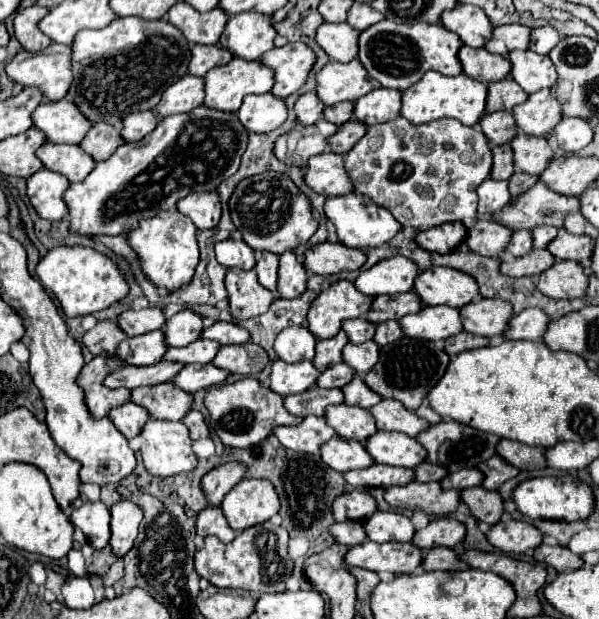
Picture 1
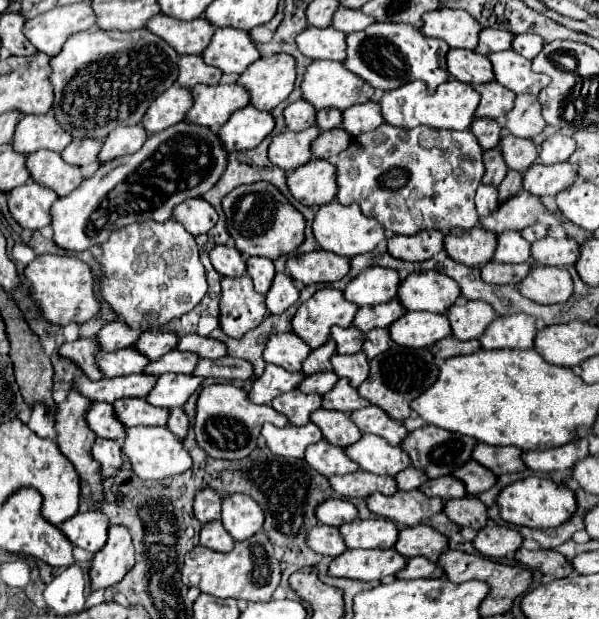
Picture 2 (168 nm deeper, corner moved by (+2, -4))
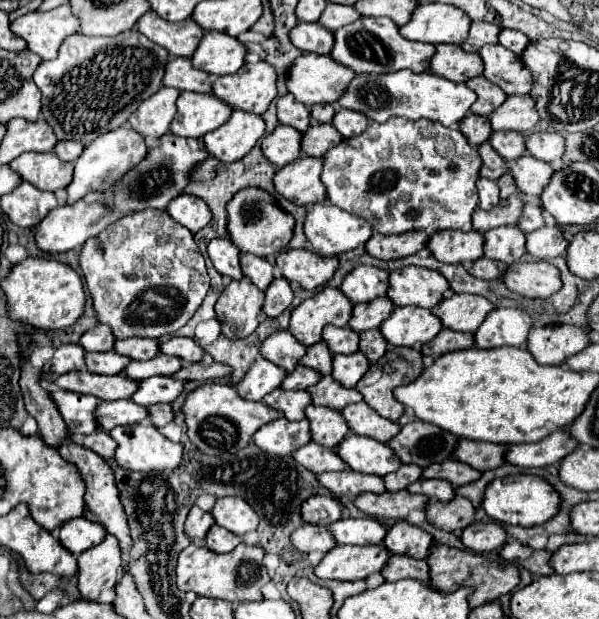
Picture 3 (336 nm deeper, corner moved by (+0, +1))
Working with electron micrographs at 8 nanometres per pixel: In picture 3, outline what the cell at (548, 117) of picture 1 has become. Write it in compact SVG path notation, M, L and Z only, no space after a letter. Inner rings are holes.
M512 95L490 115L494 131L510 129L524 133L530 131L538 121L540 117L536 113L534 101L530 101L530 95Z

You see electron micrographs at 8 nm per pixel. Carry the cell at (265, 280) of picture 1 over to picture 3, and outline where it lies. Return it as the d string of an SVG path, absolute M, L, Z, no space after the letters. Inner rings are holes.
M242 253L240 257L240 267L242 273L260 289L264 291L272 279L274 279L274 265L270 265L266 259L250 255L250 253Z

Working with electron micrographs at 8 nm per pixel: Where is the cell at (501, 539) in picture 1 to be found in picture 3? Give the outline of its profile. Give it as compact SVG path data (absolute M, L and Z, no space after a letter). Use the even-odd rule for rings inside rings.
M478 521L478 523L468 525L462 531L460 539L466 549L470 549L474 553L486 553L486 551L500 549L502 543L508 539L508 535L494 521Z

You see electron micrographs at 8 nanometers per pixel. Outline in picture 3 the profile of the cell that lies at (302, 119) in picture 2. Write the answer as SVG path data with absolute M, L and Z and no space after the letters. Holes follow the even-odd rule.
M290 93L284 95L284 97L278 97L276 109L278 109L280 125L290 125L300 133L304 133L308 129L308 125L310 125L310 109L306 105L298 103Z

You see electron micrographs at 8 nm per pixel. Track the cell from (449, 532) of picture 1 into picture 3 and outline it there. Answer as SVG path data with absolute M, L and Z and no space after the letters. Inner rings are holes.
M398 521L394 527L388 529L384 537L384 547L390 553L408 555L414 559L426 559L430 545L432 545L432 537L426 531L406 521Z

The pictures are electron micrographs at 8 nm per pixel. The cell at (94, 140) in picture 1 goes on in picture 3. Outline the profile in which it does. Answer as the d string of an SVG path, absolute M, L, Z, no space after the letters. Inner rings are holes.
M60 141L54 147L54 153L62 159L62 161L76 161L76 157L82 153L84 145L76 143L76 141Z

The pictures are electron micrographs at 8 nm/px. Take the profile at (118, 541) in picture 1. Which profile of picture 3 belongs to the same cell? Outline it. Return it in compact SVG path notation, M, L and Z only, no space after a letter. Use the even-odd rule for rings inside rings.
M114 535L78 555L78 591L86 601L96 601L104 589L114 589L120 575L122 553Z

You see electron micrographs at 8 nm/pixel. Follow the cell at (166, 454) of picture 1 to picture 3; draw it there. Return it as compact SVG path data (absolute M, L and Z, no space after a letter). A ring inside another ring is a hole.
M134 423L134 425L120 425L110 431L112 439L118 443L114 459L120 467L130 471L166 471L176 469L182 461L182 443L168 441L152 423Z

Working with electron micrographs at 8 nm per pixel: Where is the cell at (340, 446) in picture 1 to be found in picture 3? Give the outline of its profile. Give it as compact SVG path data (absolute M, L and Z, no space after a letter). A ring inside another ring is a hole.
M314 441L302 445L300 449L296 449L292 453L294 461L298 461L300 465L304 465L306 469L310 469L312 473L324 473L324 471L342 471L346 469L346 463L336 457L334 449L326 449Z

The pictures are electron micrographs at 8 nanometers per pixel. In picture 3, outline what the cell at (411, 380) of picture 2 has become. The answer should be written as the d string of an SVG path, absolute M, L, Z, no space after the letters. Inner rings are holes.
M388 347L388 351L384 353L384 357L376 363L376 365L370 365L368 373L358 381L356 389L364 395L364 401L378 413L382 415L384 419L390 419L390 421L398 421L404 413L404 405L400 405L392 391L394 387L398 385L406 385L410 381L414 381L424 369L424 363L422 363L422 353L420 353L420 347Z

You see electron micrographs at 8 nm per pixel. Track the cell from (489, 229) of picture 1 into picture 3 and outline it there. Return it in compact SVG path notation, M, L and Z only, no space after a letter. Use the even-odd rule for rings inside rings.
M442 231L428 239L426 249L442 263L472 263L484 255L484 237L478 231Z

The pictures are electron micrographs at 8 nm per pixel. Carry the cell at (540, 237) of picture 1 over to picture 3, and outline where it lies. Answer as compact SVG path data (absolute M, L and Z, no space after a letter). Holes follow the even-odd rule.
M524 203L522 215L518 219L518 229L522 229L524 233L530 233L534 229L540 229L544 225L544 217L542 217L542 209L530 203Z

